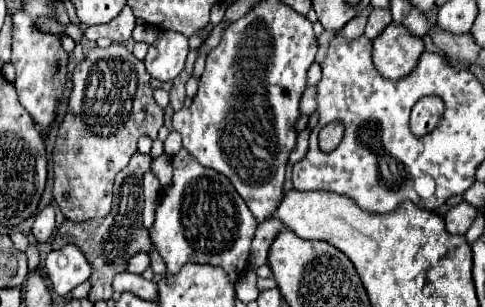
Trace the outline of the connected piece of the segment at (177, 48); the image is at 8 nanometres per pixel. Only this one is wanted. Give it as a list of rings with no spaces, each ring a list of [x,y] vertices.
[[[162,30],[156,42],[150,46],[144,64],[152,78],[156,80],[174,80],[186,62],[188,56],[188,38],[180,32]]]

